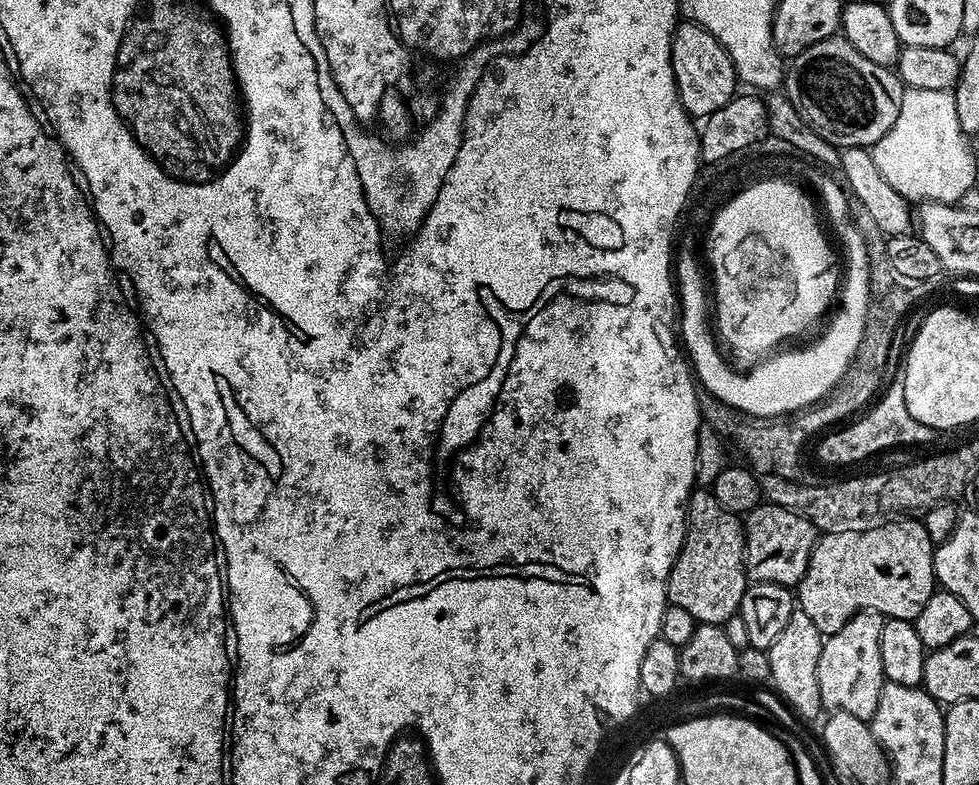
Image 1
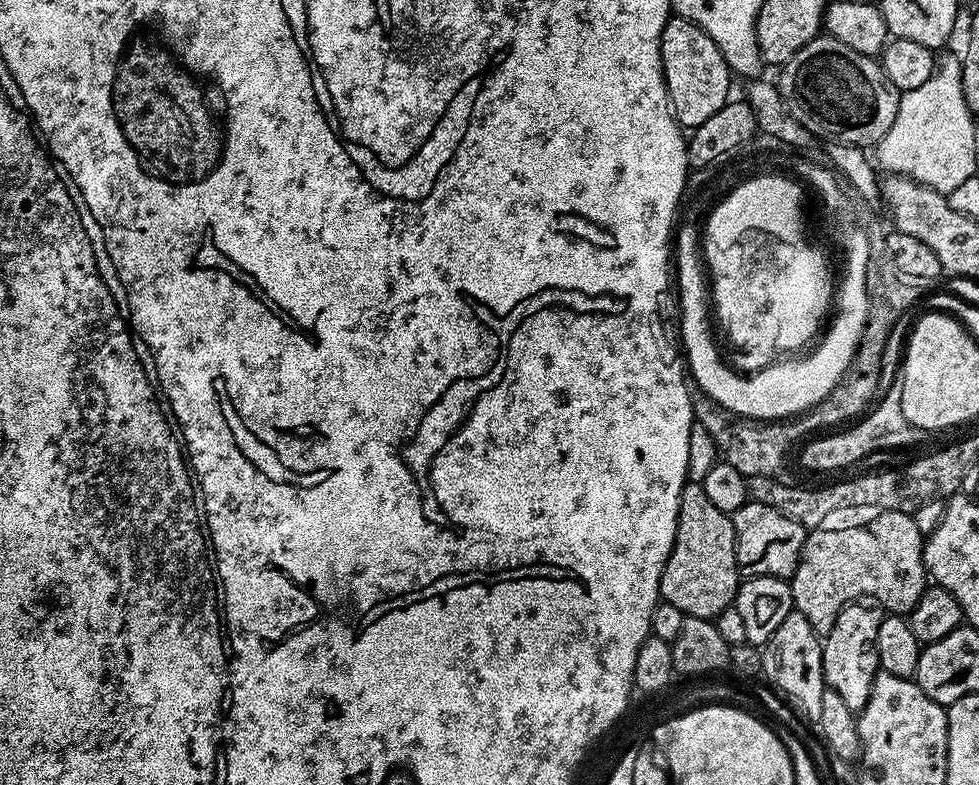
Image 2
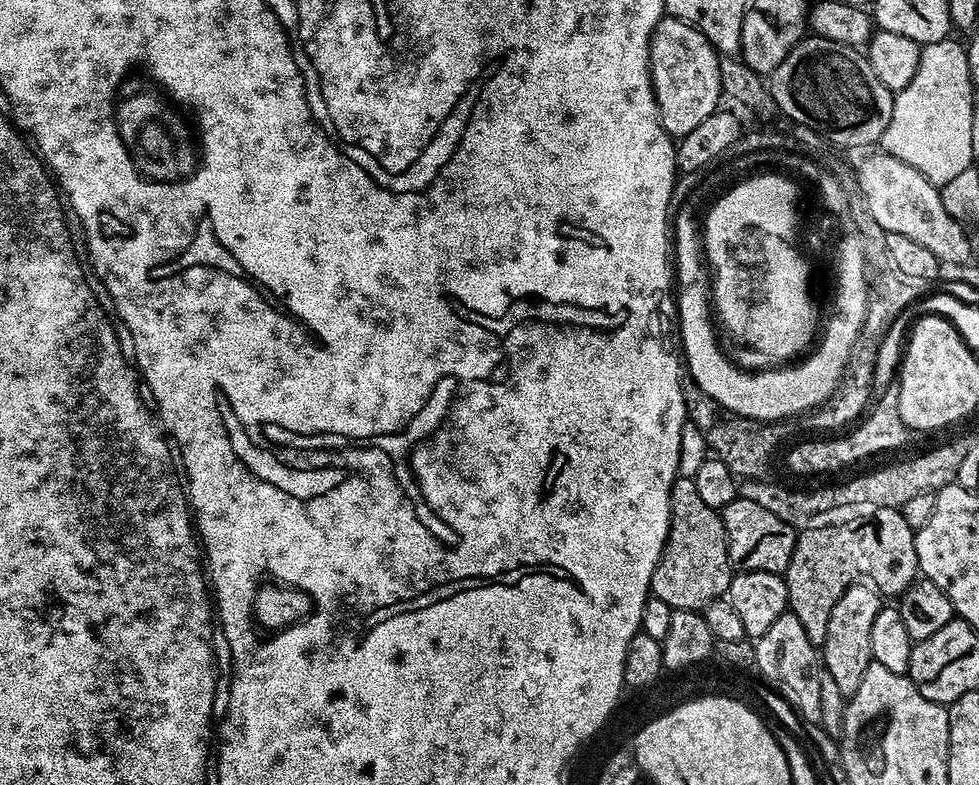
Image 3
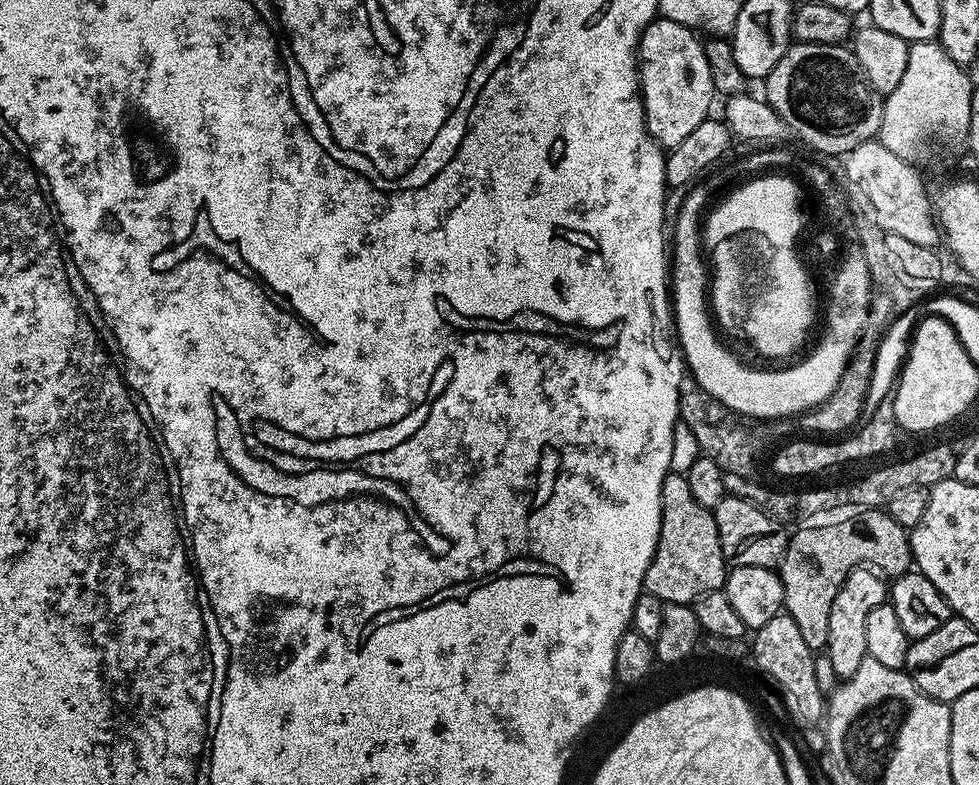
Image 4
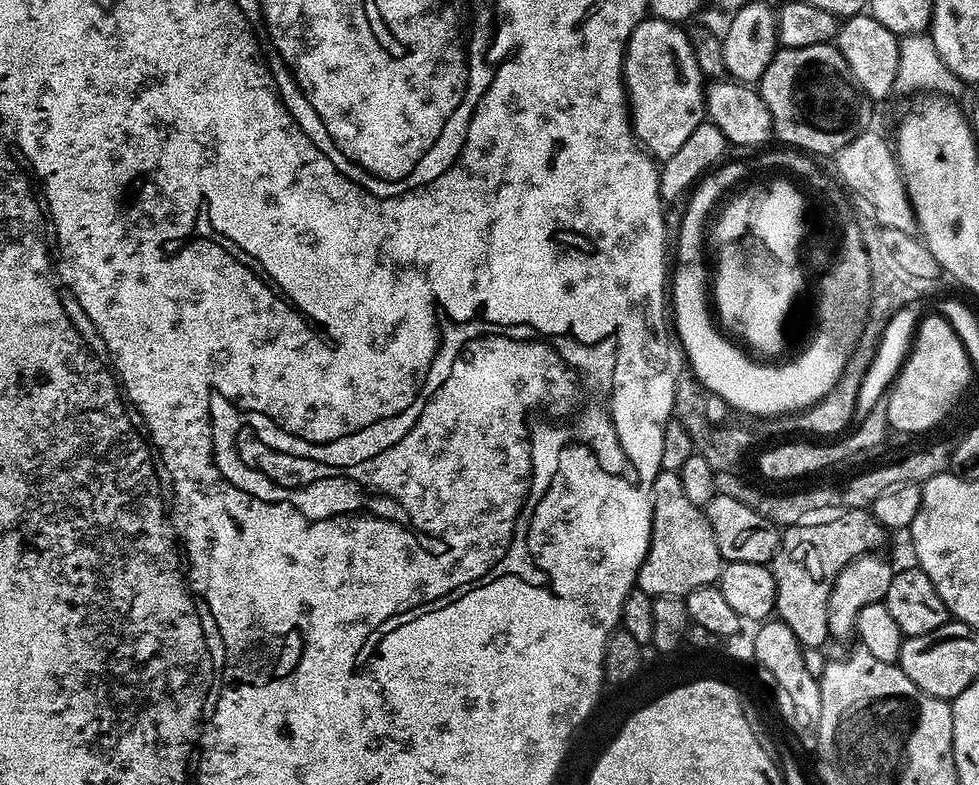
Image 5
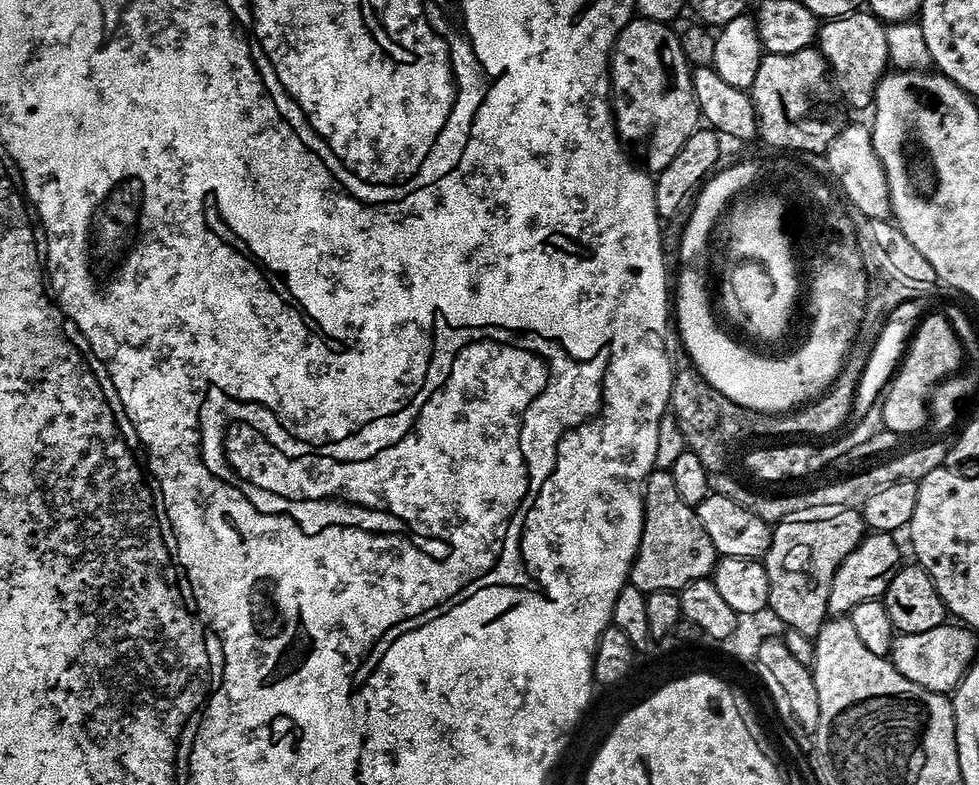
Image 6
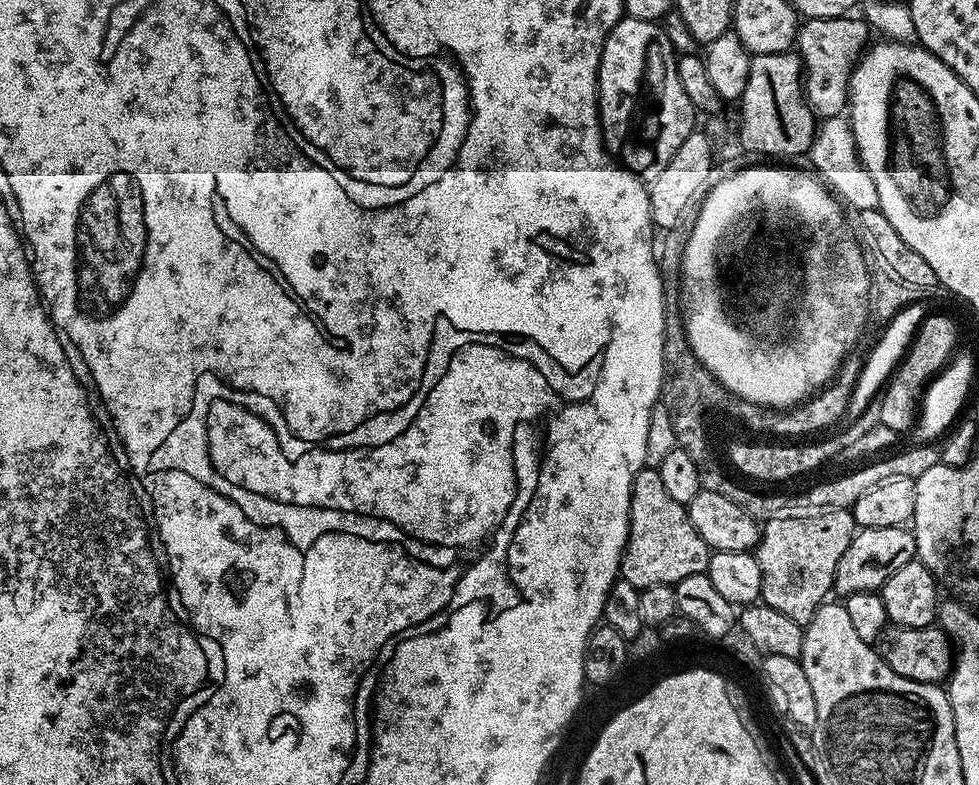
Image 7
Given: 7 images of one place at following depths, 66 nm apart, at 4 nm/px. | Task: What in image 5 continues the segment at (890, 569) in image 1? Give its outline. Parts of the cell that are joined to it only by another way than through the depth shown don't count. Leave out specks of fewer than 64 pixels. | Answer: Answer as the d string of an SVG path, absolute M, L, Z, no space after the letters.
M853 508L841 511L833 520L824 520L821 524L801 522L783 529L780 545L770 561L770 567L776 583L775 615L790 630L794 630L794 638L805 648L824 648L829 643L828 634L828 599L830 590L838 578L838 574L854 558L866 556L880 550L884 544L886 529L877 522L868 508Z

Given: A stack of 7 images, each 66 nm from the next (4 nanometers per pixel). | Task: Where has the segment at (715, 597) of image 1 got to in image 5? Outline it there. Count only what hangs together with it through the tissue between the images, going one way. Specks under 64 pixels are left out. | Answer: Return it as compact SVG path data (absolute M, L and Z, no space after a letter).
M661 472L654 478L652 487L652 533L650 546L646 550L646 558L636 575L636 587L651 596L682 596L698 590L698 586L716 584L720 578L722 557L718 550L718 542L714 538L714 530L710 530L710 522L706 518L701 505L690 502L686 498L686 490L682 490L682 478L679 472Z

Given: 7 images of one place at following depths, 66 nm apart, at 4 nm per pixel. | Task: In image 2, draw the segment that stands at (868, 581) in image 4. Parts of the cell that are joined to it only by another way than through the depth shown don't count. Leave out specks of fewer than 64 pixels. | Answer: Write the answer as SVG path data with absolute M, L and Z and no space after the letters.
M853 602L847 604L838 614L834 626L823 637L822 670L827 687L835 690L842 697L842 702L854 710L866 706L870 698L872 683L880 668L880 659L876 649L878 626L882 619L882 612L875 603Z

